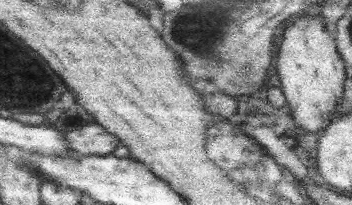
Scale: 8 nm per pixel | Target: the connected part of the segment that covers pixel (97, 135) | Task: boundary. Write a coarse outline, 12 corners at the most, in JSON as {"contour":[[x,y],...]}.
{"contour":[[94,122],[64,134],[68,156],[108,156],[120,142]]}

